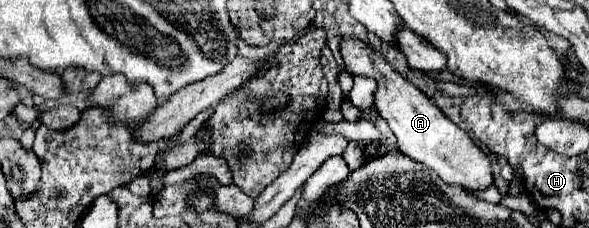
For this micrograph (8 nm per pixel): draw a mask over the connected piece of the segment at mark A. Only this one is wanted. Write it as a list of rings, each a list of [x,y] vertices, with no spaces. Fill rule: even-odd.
[[[344,39],[342,55],[344,55],[348,73],[362,75],[362,77],[374,77],[378,81],[380,87],[374,95],[376,97],[374,107],[378,109],[382,119],[390,125],[392,133],[398,139],[398,149],[404,155],[412,157],[414,161],[438,173],[438,177],[442,177],[448,185],[458,185],[470,193],[484,191],[490,185],[494,185],[492,163],[488,155],[474,143],[474,139],[464,129],[452,123],[438,109],[438,105],[428,99],[426,93],[422,93],[416,85],[404,79],[398,71],[394,71],[380,53],[366,49],[364,43],[358,39]]]

